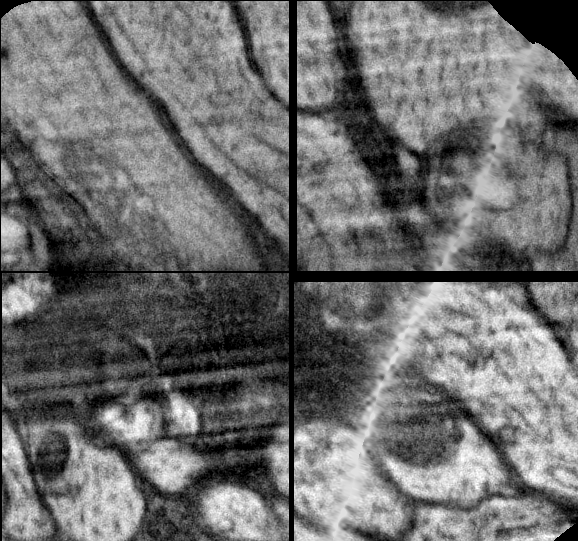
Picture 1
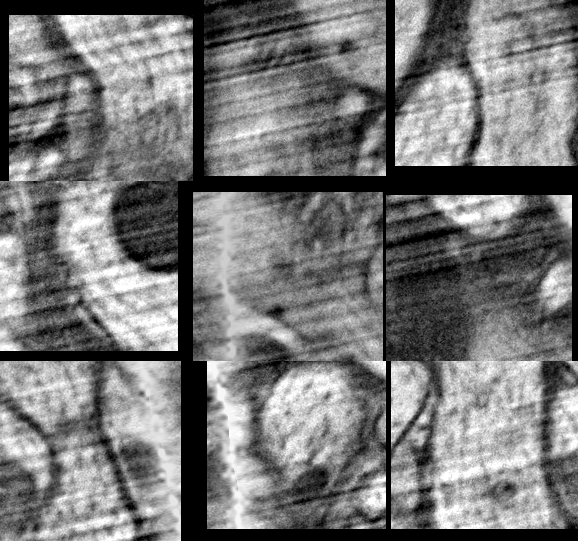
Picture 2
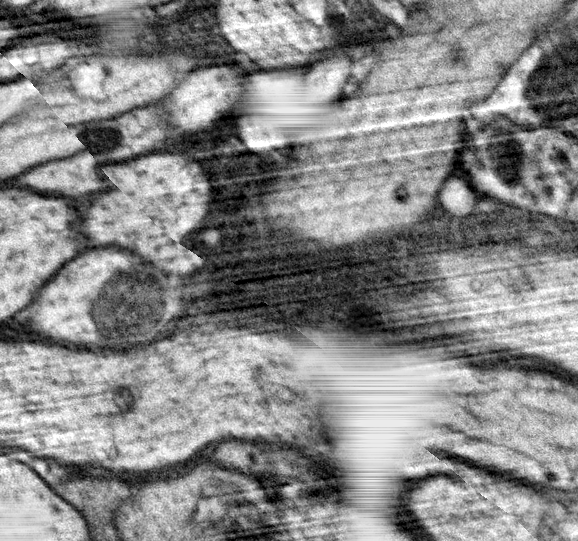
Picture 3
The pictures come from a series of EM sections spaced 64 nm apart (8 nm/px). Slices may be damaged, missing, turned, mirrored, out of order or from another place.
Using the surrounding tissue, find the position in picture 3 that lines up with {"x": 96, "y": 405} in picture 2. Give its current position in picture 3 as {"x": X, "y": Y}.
{"x": 54, "y": 199}

